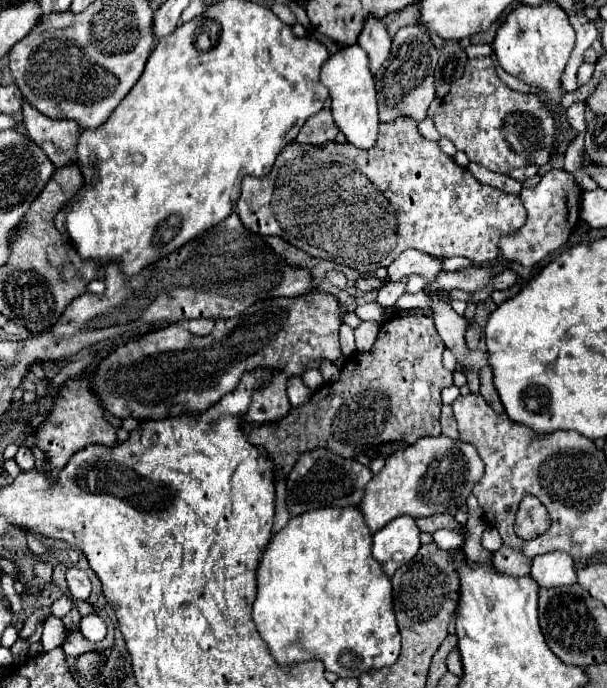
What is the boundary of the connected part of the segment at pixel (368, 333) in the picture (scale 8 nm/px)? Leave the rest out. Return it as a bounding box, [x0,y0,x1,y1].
[356,322,378,350]

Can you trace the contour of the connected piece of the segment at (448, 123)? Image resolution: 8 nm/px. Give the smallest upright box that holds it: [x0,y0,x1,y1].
[432,56,554,174]

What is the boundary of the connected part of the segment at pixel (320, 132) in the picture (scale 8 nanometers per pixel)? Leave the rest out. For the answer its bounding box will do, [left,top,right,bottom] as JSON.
[296,110,338,146]

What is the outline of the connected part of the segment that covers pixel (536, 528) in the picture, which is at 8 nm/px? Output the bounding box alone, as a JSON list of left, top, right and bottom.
[514,496,550,540]

